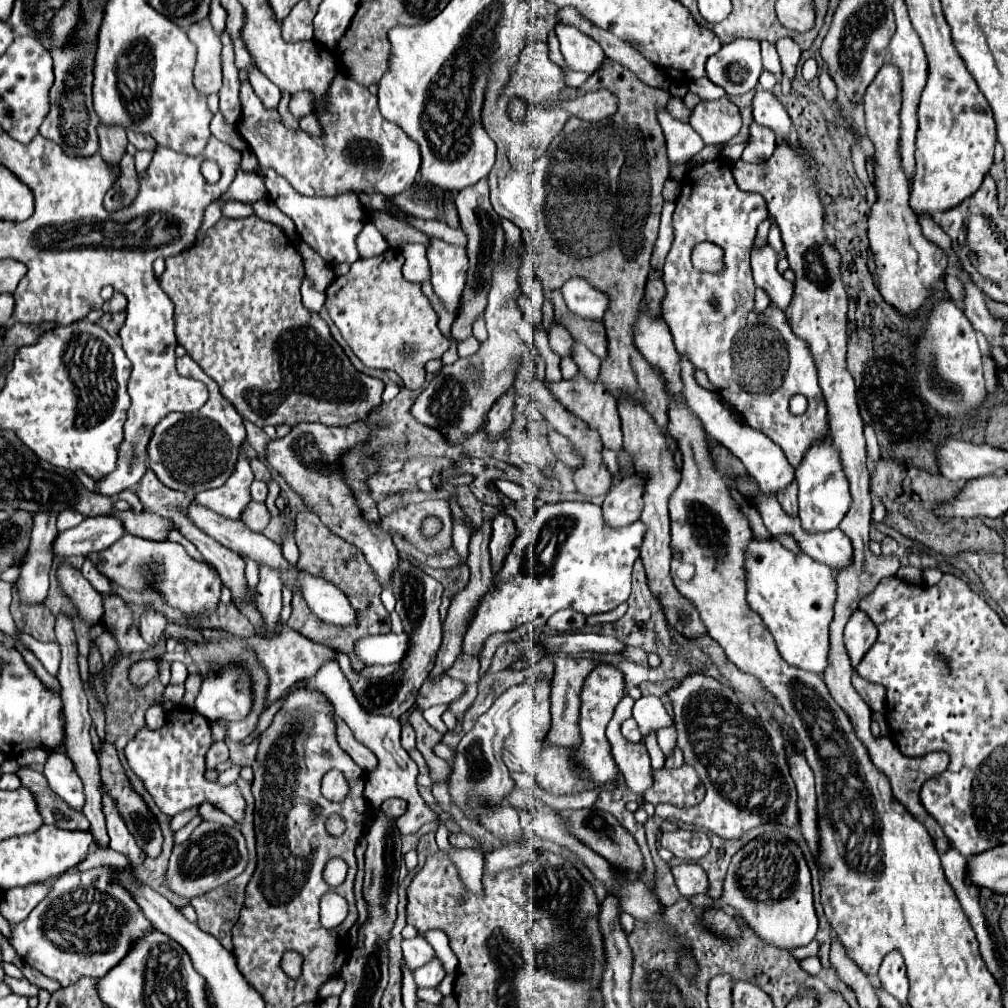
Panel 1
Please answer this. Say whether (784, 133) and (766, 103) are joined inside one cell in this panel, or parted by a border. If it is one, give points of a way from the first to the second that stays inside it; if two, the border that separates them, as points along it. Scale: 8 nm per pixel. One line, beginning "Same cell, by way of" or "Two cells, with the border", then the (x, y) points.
Same cell, by way of (776, 118)

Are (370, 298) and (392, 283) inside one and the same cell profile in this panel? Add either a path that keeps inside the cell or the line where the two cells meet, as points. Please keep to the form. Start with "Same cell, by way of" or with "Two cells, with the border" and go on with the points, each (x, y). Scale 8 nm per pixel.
Same cell, by way of (377, 284)

